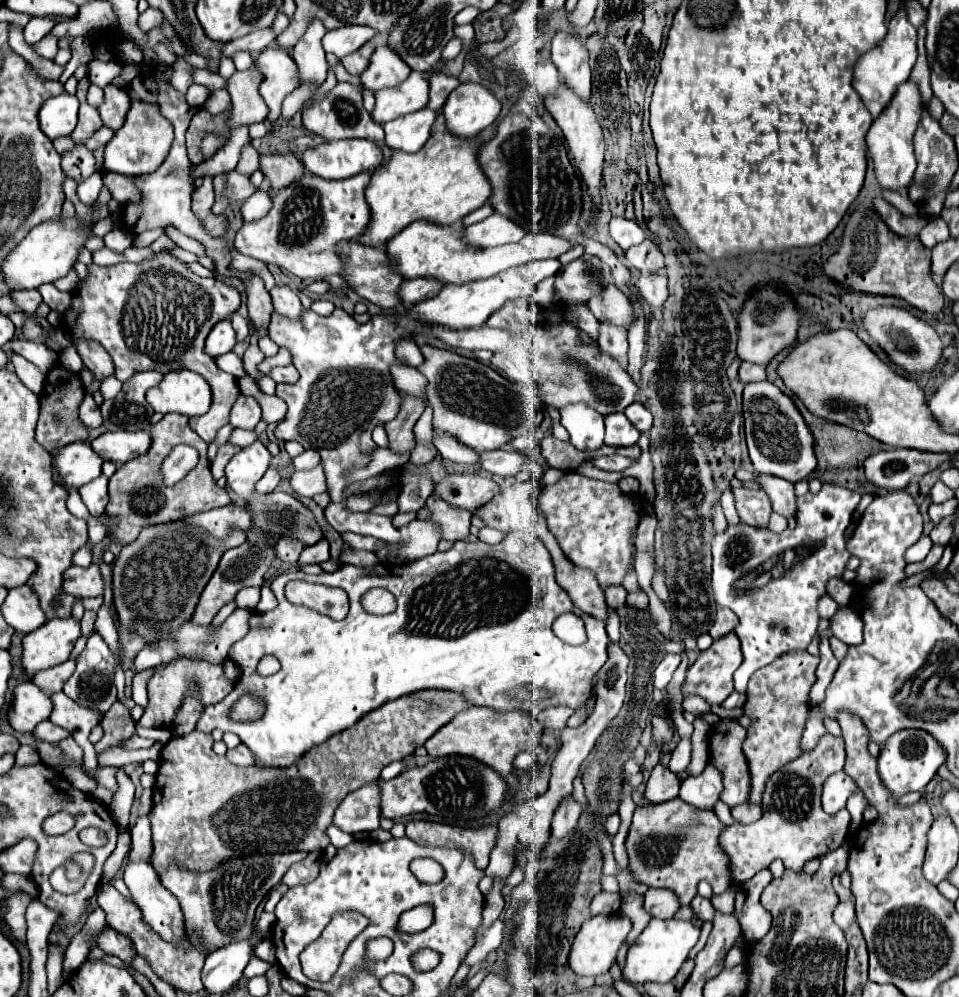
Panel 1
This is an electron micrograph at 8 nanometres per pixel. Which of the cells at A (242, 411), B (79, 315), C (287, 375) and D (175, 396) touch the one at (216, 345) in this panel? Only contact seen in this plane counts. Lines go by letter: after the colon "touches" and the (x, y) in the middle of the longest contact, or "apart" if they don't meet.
A: apart
B: touches (207, 337)
C: apart
D: apart

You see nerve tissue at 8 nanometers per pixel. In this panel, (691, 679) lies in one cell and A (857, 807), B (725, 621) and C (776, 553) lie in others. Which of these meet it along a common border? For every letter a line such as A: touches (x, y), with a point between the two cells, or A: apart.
A: apart
B: touches (723, 635)
C: touches (741, 661)

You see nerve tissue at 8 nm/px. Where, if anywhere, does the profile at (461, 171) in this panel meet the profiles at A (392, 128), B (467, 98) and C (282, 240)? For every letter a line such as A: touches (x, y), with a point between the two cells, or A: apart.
A: touches (425, 141)
B: touches (451, 133)
C: touches (368, 205)

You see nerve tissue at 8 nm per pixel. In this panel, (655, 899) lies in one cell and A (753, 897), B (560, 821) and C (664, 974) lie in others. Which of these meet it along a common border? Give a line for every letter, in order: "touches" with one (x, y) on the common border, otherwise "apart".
A: apart
B: apart
C: touches (662, 918)

